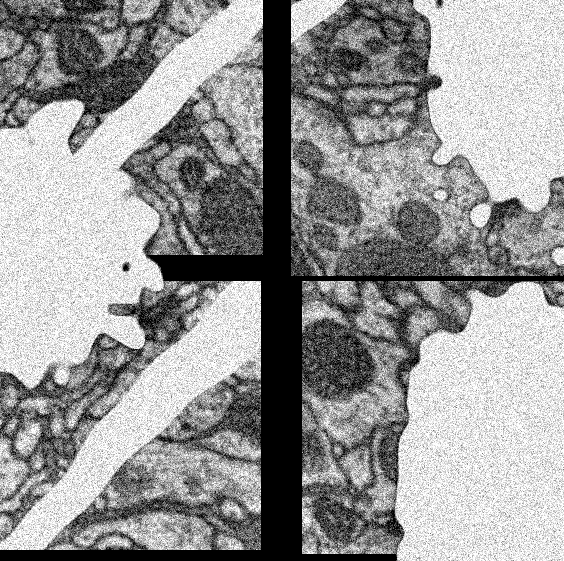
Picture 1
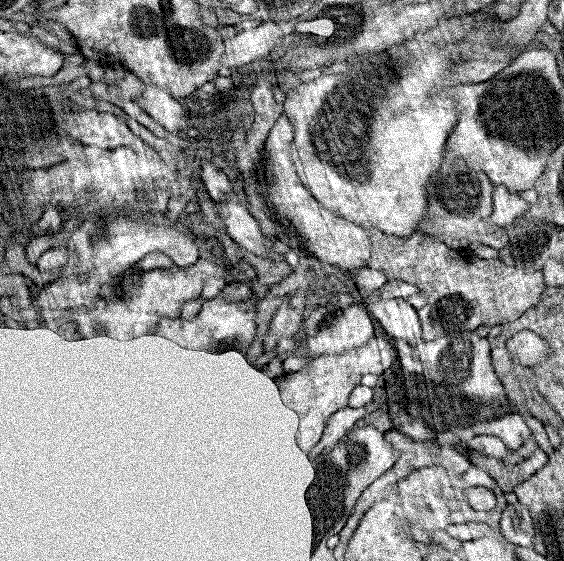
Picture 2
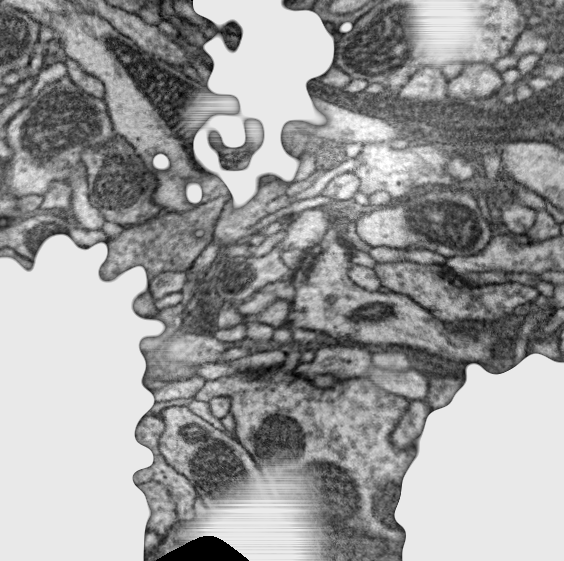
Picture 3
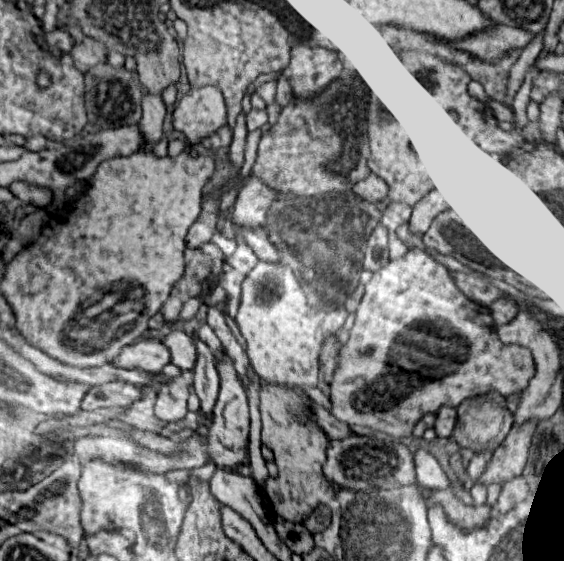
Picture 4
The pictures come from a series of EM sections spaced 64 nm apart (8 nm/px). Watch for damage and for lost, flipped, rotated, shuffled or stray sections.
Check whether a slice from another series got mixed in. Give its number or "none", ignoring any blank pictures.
4

